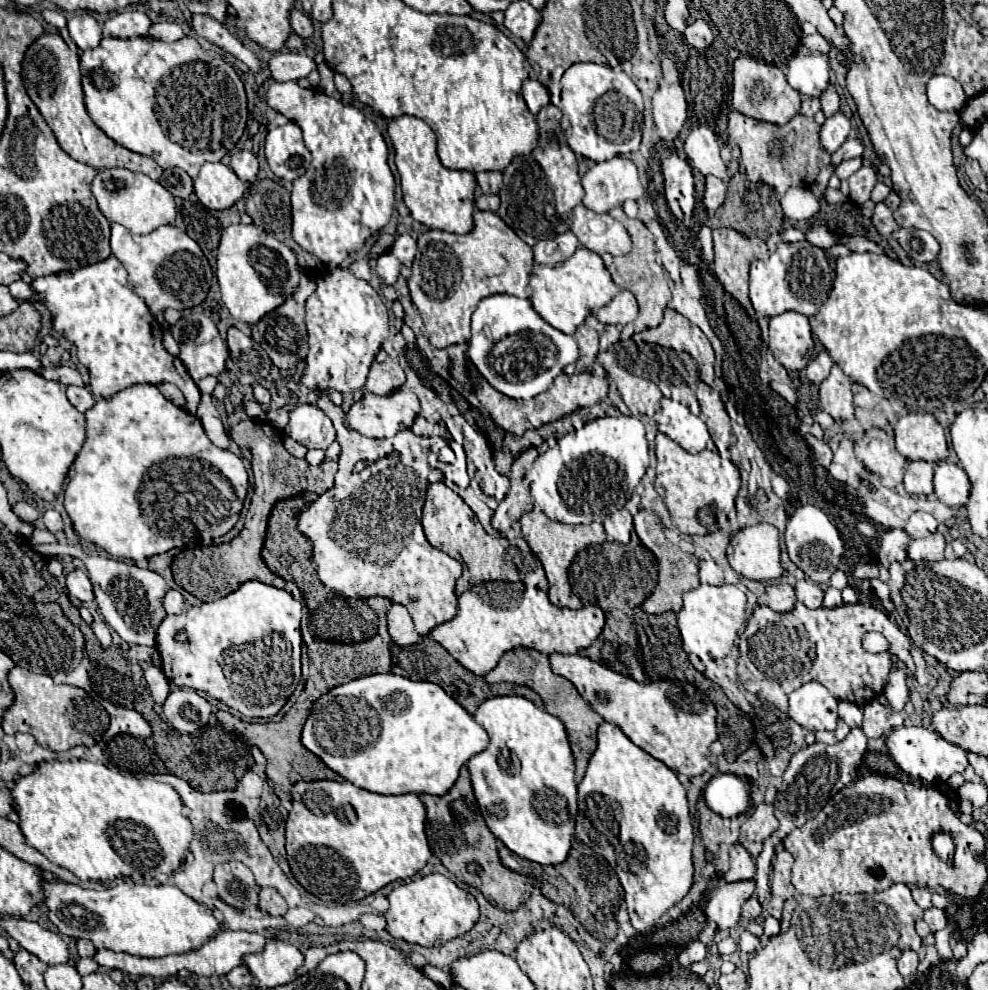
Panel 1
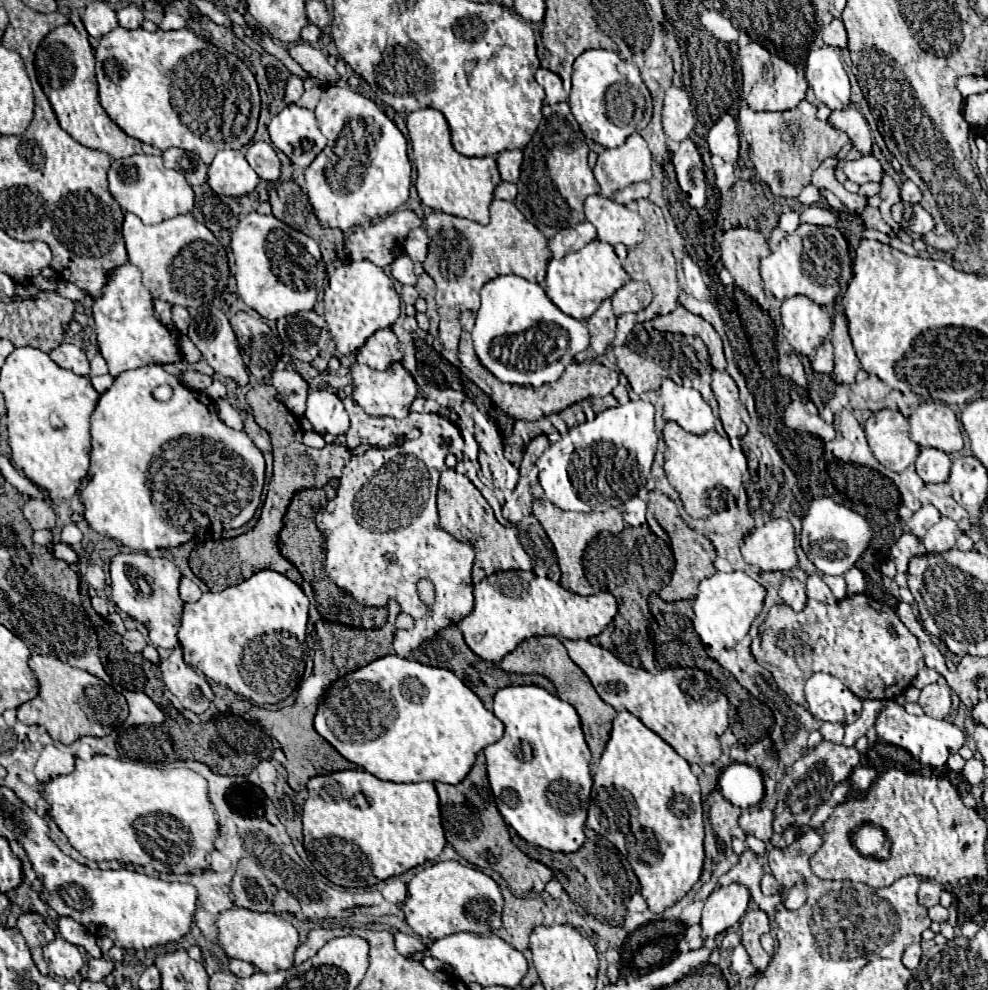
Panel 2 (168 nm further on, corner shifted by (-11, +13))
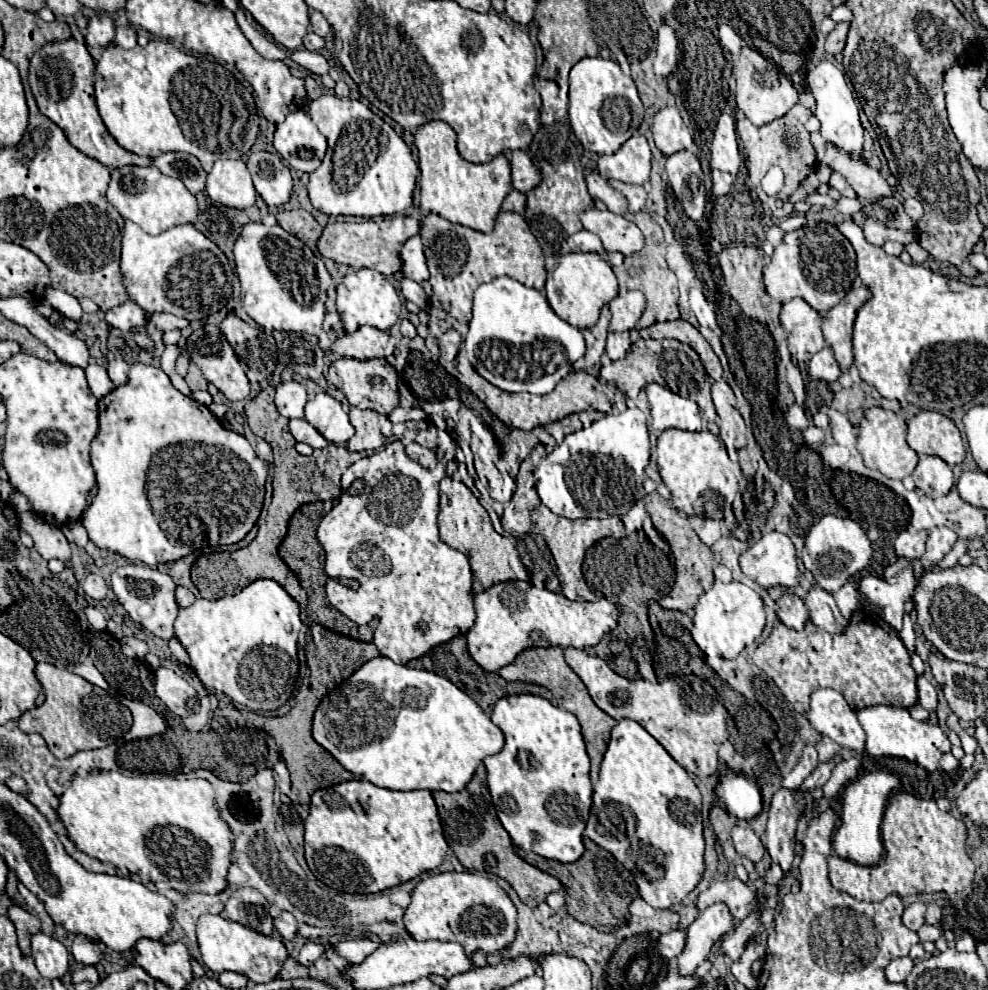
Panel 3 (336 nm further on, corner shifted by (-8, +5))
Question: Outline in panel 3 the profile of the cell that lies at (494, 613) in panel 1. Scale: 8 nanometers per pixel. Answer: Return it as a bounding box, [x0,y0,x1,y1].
[467,580,617,672]

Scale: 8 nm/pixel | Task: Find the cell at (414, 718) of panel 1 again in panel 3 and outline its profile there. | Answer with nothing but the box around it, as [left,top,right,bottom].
[313,656,503,792]

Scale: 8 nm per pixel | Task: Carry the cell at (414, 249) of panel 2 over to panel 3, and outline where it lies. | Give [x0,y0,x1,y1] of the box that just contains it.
[401,236,429,282]

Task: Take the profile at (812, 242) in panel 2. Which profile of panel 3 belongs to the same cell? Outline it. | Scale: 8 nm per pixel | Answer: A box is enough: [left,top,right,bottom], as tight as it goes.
[763,222,855,312]

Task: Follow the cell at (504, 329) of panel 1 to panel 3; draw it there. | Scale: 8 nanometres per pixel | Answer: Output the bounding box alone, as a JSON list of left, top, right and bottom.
[465,276,585,394]

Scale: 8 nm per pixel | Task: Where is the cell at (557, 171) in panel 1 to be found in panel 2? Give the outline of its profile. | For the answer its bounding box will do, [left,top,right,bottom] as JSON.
[516,102,600,230]

